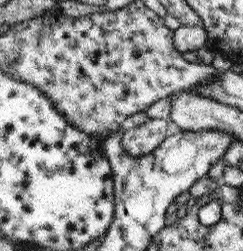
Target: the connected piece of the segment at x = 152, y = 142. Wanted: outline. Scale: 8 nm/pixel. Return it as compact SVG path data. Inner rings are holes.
M149 117L143 125L136 125L124 133L122 147L130 157L150 154L167 138L167 125L168 119Z

